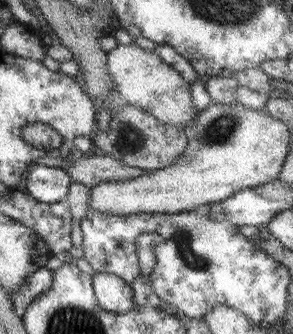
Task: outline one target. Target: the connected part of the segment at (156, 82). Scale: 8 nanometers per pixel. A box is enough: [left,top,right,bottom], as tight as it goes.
[107,44,199,127]

